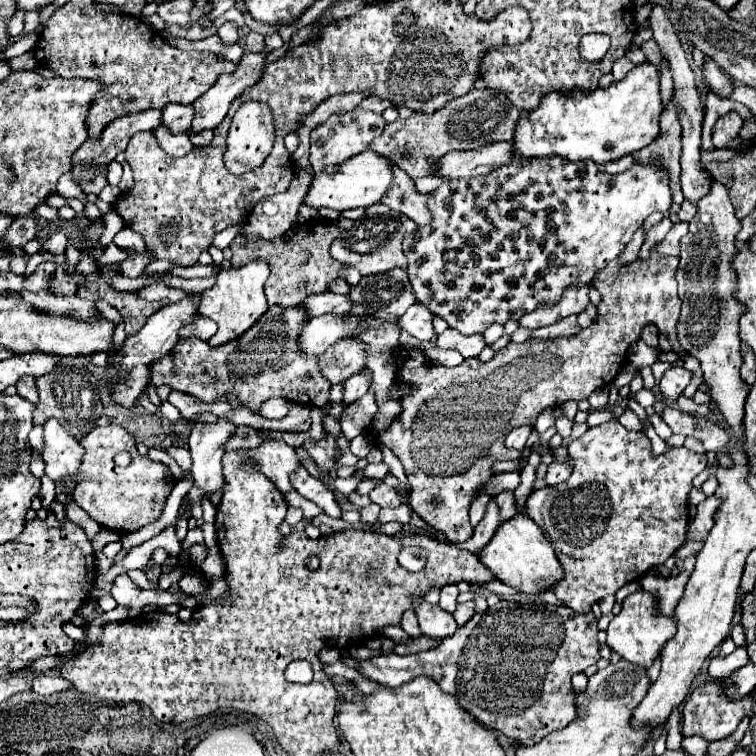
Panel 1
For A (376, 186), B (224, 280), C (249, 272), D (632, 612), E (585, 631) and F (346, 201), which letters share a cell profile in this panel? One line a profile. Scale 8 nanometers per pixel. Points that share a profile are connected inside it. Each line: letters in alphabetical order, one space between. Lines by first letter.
A F
B C
D
E

